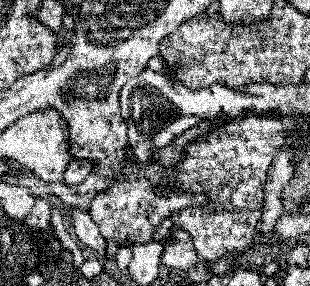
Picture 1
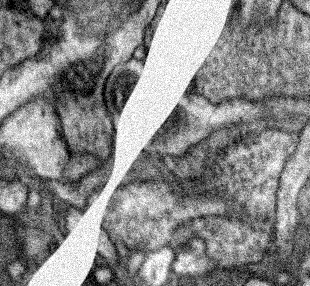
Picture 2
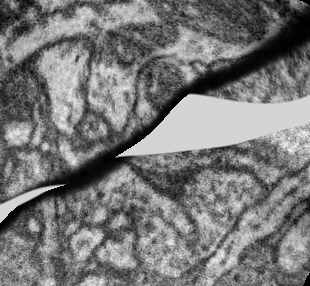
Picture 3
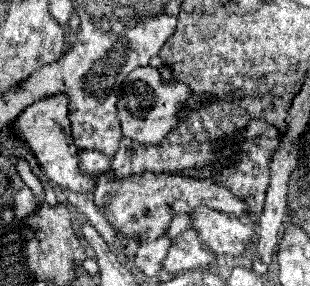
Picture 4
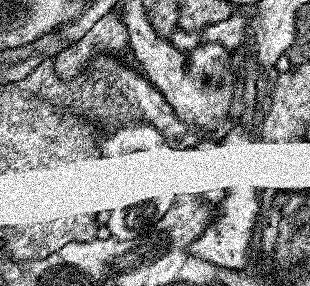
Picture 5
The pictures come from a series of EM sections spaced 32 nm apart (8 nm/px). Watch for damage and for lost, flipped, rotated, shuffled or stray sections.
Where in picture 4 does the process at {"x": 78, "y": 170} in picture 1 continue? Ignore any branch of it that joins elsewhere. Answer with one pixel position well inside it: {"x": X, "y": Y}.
{"x": 94, "y": 163}

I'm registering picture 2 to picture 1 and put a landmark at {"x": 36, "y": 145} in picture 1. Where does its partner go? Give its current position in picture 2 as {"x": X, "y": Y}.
{"x": 32, "y": 142}

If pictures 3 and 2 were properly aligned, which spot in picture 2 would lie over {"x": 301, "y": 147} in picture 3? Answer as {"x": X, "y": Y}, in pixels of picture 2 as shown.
{"x": 304, "y": 83}

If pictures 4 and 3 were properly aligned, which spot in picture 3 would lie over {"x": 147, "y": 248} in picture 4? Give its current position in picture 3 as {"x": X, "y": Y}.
{"x": 88, "y": 230}

